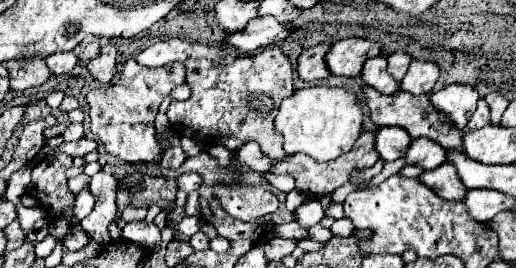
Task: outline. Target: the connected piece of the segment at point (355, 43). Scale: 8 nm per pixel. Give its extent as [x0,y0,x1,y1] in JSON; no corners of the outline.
[325,39,381,77]

